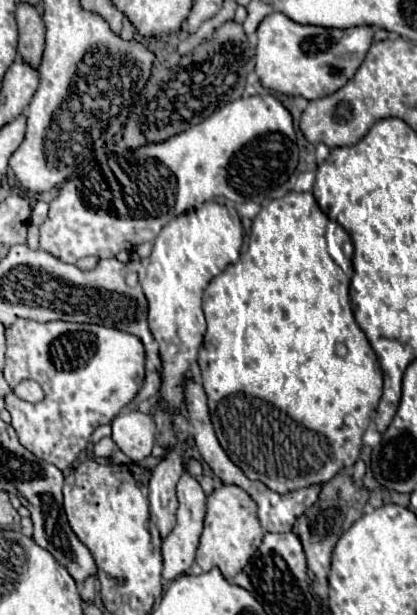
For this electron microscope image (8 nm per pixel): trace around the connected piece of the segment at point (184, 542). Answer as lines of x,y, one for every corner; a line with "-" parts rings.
183,474
179,484
177,484
177,498
179,498
179,508
177,508
177,524
175,528
163,538
161,550
163,550
163,578
165,580
175,580
179,574
187,572
191,564
195,562
195,550
199,544
199,536
203,530
203,518
205,518
205,494
201,490
201,484
191,476

